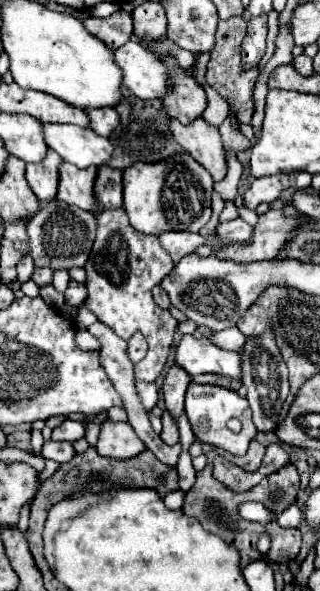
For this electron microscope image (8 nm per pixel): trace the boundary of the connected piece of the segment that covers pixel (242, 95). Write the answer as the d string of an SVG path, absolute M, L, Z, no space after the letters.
M230 17L218 23L218 33L216 33L216 49L210 53L210 63L208 63L208 73L206 81L212 89L216 89L230 105L236 107L240 123L248 123L254 113L254 101L252 101L252 91L254 83L258 79L258 69L244 71L240 65L240 43L246 33L246 21L242 17Z

